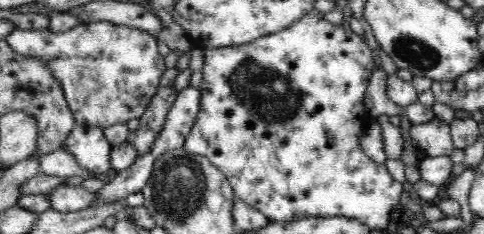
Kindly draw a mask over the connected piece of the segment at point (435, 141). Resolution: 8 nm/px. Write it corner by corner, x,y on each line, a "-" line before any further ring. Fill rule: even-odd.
439,119
428,123
411,123
409,138
427,157
450,156
454,150
449,125

